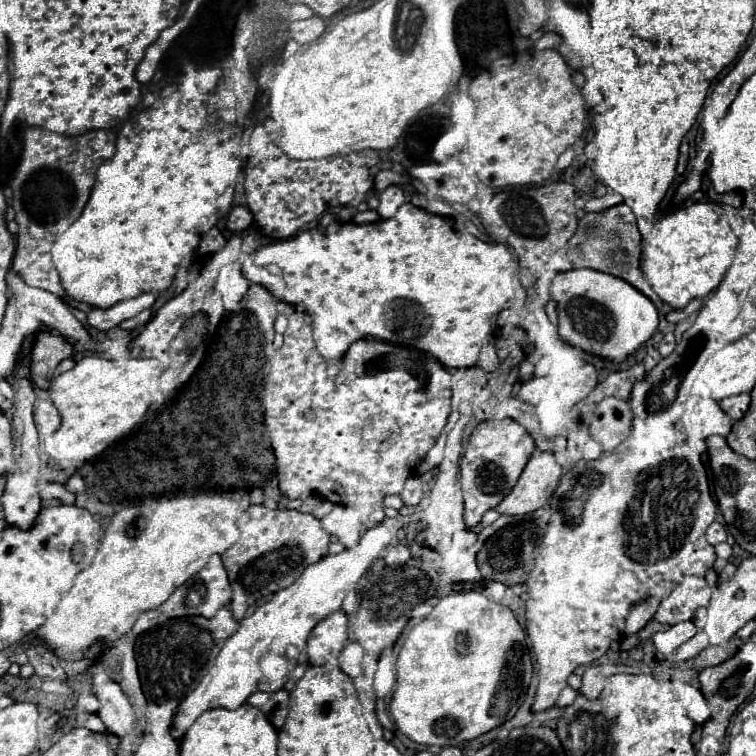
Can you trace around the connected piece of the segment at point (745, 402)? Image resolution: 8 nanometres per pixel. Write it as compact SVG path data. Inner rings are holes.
M746 392L736 394L736 396L728 396L728 398L724 398L724 400L720 402L720 406L724 408L724 412L726 412L734 422L740 420L740 416L744 416L744 412L748 412L750 404L752 404L752 398L750 398L750 394L746 394Z

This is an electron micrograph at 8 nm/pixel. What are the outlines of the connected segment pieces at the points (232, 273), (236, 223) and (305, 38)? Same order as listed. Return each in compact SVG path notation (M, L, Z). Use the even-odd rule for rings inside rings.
M232 262L228 266L224 266L218 274L218 280L214 284L216 292L222 296L224 308L226 310L234 310L236 304L240 302L240 298L246 294L246 290L250 288L250 282L242 276L238 262Z
M236 206L236 208L228 214L226 230L230 230L230 232L244 232L246 228L250 228L250 224L252 224L250 210L248 210L246 206Z
M310 16L306 20L296 20L290 24L290 34L298 44L310 44L314 40L318 40L326 30L324 18L320 16Z

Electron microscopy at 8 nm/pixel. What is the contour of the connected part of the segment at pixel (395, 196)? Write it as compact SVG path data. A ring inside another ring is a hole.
M388 186L382 194L380 194L380 206L378 206L378 214L382 218L392 218L396 214L396 210L406 202L402 190L398 186Z

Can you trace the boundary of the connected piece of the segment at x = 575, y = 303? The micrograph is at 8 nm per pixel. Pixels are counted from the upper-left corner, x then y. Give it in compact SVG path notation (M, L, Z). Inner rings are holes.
M576 268L560 272L552 280L550 292L552 298L558 302L560 336L572 346L584 348L594 354L610 356L616 362L633 356L658 328L660 314L656 304L652 304L648 296L636 292L632 284L620 280L618 276L592 268Z

